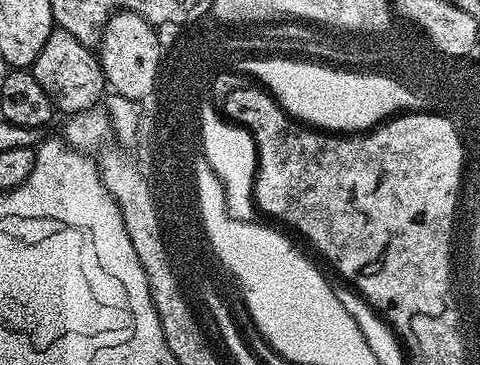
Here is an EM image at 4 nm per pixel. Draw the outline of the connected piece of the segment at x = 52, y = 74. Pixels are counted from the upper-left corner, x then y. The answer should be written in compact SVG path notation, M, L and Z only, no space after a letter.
M60 27L54 28L47 43L43 43L43 51L39 51L39 59L35 59L31 72L39 87L47 91L54 106L60 112L62 109L65 115L92 110L96 106L93 104L100 99L101 92L106 92L107 89L105 72L101 70L98 54Z

